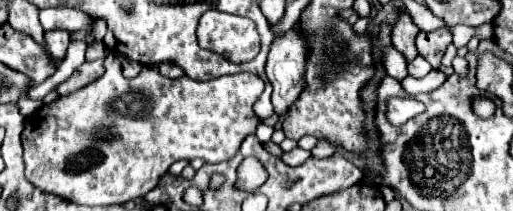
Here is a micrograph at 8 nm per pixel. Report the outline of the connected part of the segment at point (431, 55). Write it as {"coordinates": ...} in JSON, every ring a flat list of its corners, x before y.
{"coordinates":[[438,28,432,32,420,32,416,36,416,48,432,64,432,68,440,66,440,60,442,60,446,46,450,42,452,42,452,34,448,28]]}

